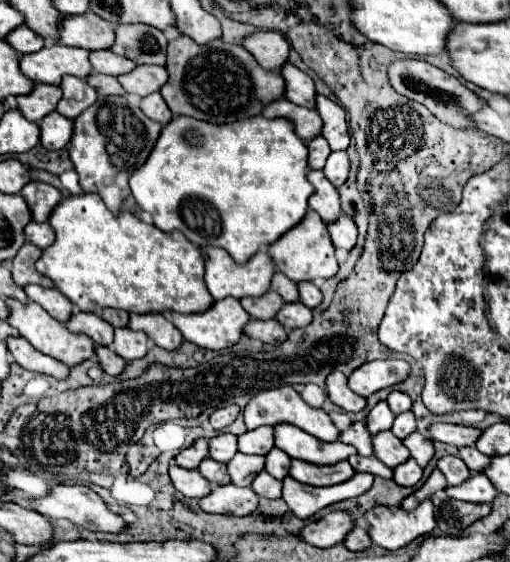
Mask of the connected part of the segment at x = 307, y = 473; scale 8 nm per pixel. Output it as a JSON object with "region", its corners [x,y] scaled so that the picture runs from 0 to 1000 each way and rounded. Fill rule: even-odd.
{"region":[[[571,820],[571,849],[582,852],[586,859],[598,863],[618,863],[618,867],[645,867],[673,859],[696,845],[692,831],[684,820],[669,820],[649,831],[625,831],[625,827],[602,827],[598,820]]]}

